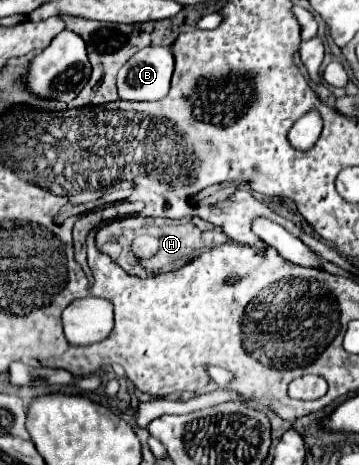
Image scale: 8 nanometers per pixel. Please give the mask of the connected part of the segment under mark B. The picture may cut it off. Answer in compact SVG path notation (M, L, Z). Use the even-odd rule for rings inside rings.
M144 47L136 55L130 57L130 61L118 71L118 95L120 99L128 101L160 101L168 95L170 89L170 77L174 71L174 55L172 47Z

